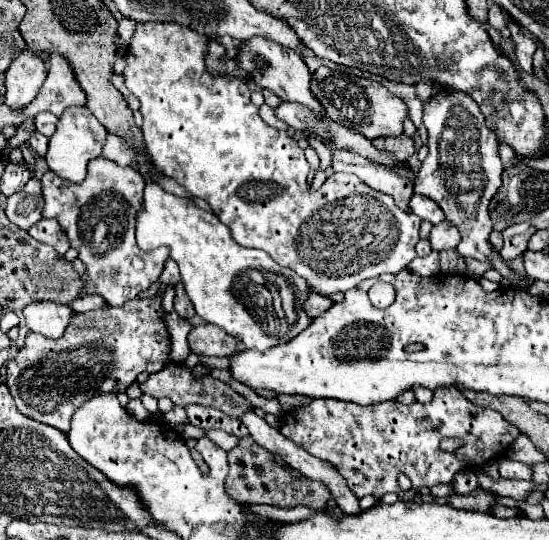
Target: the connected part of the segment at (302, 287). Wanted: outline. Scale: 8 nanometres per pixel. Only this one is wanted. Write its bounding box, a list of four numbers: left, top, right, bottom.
[136,183,310,353]

